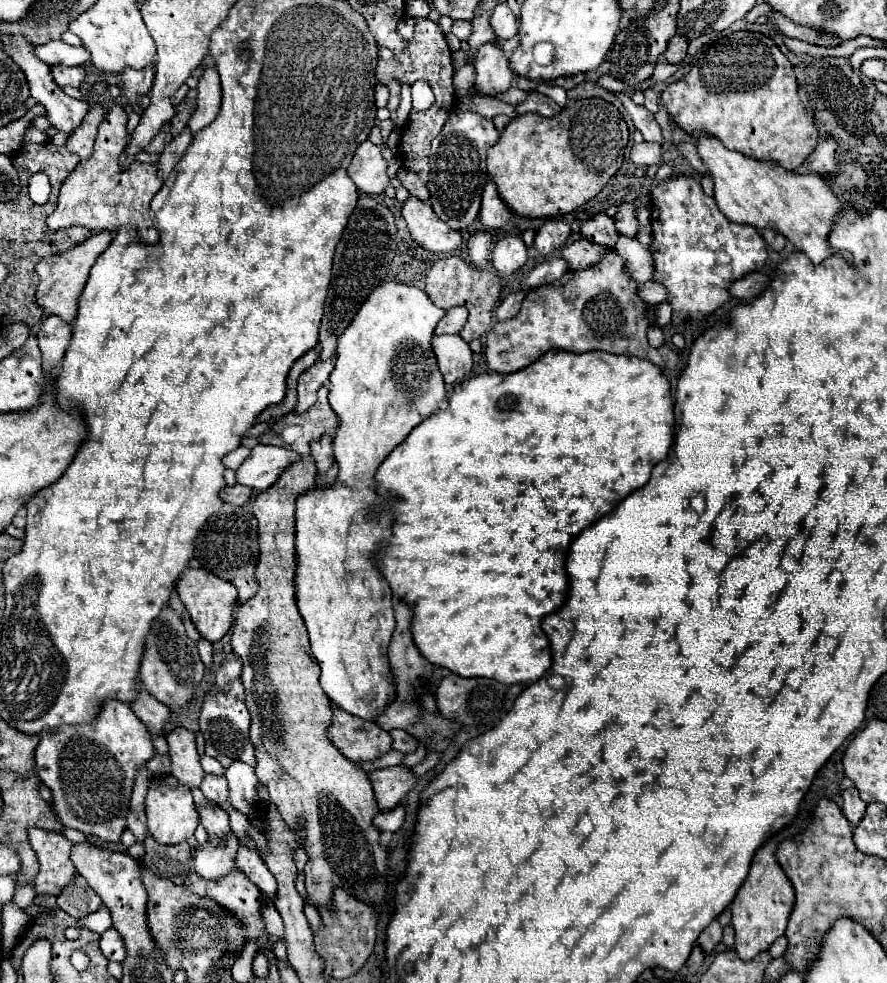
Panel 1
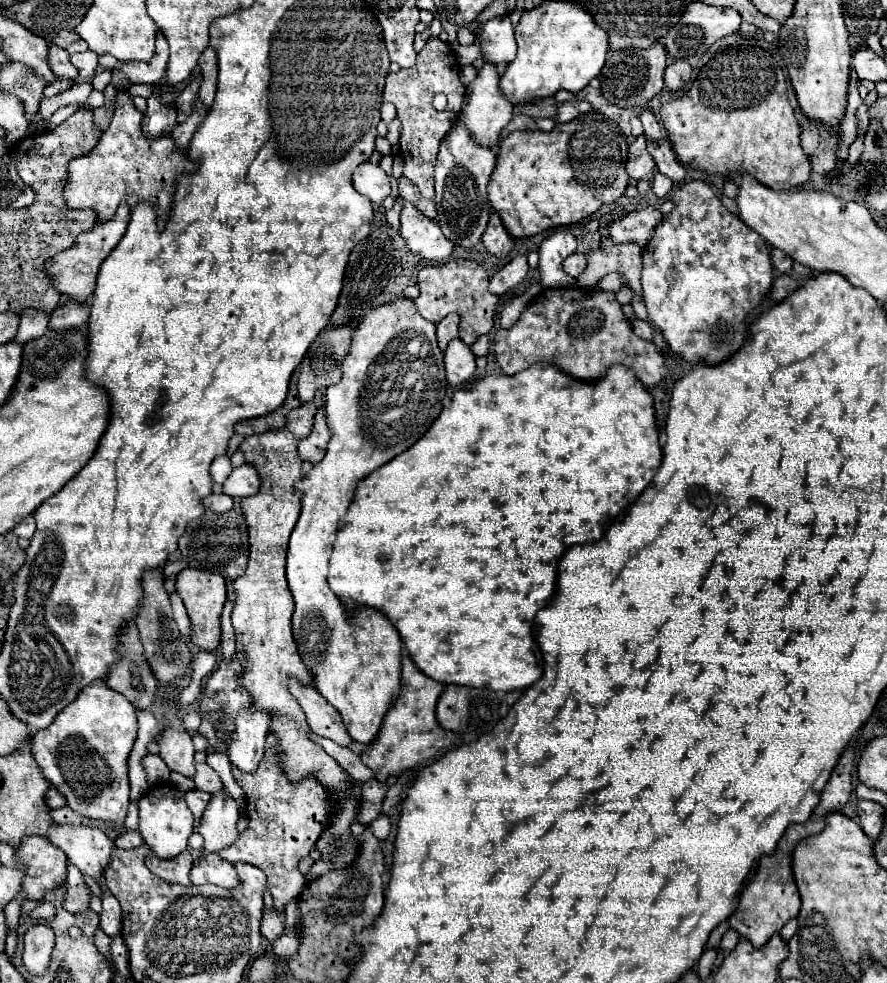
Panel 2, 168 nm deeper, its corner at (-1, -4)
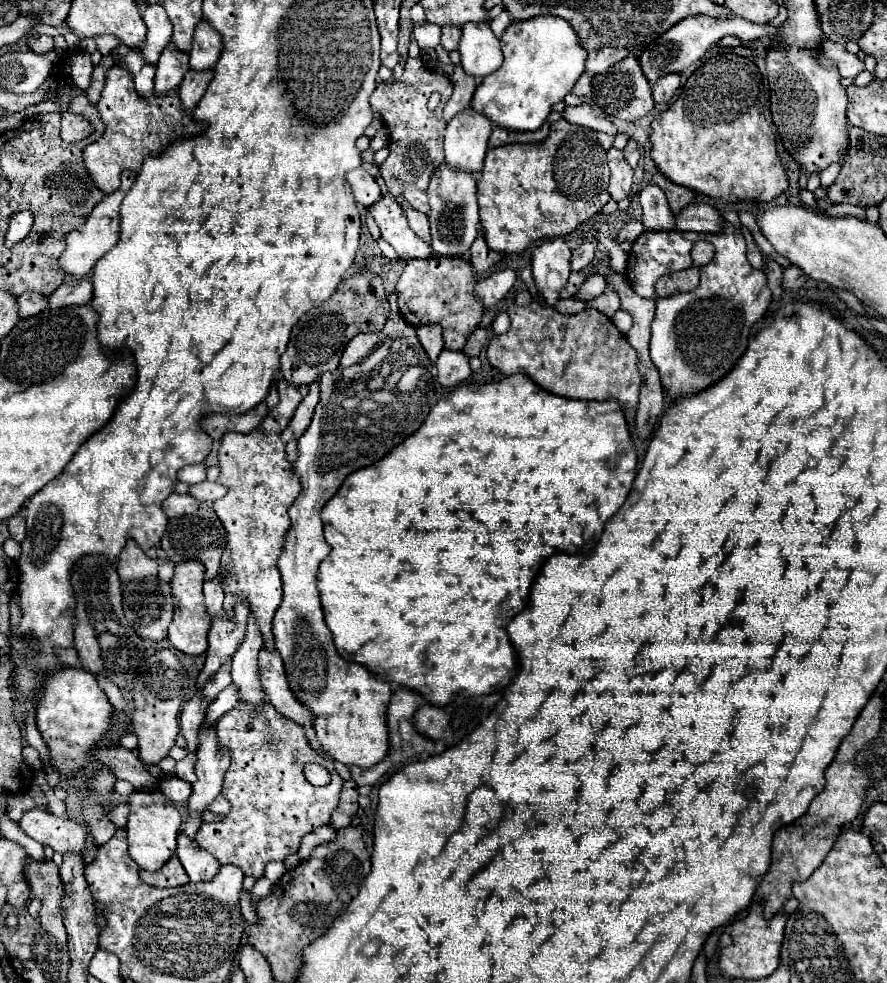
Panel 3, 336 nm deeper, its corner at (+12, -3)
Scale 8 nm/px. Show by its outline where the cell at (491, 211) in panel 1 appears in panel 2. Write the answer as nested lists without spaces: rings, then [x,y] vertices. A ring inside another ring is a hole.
[[[491,213],[491,219],[489,219],[489,225],[487,225],[487,231],[483,233],[483,245],[485,249],[495,255],[495,257],[507,257],[509,251],[513,249],[515,241],[513,237],[505,231],[501,219],[497,217],[497,213]]]

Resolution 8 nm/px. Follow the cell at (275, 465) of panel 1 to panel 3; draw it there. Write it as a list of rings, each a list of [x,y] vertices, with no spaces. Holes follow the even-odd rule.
[[[200,482],[200,484],[194,484],[190,488],[190,494],[194,498],[200,498],[200,502],[214,502],[218,498],[224,498],[228,492],[226,486],[222,486],[220,482]]]

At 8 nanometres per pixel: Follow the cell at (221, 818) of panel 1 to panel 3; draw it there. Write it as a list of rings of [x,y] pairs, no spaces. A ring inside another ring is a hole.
[[[162,778],[160,780],[160,790],[168,796],[168,800],[172,800],[174,804],[178,802],[186,802],[192,794],[192,786],[180,778]]]

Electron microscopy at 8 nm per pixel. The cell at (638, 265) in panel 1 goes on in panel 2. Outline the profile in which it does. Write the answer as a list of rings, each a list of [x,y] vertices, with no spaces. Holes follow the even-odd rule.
[[[609,273],[595,289],[597,289],[597,291],[617,291],[617,289],[621,289],[621,287],[623,287],[623,283],[621,283],[619,275],[617,275],[617,273]]]

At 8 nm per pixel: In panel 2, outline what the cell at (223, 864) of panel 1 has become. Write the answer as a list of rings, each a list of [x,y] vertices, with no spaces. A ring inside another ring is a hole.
[[[225,789],[213,793],[211,803],[207,803],[207,809],[203,811],[201,823],[197,827],[197,833],[201,833],[205,839],[203,853],[217,853],[229,847],[237,839],[237,819],[239,809],[235,799]]]

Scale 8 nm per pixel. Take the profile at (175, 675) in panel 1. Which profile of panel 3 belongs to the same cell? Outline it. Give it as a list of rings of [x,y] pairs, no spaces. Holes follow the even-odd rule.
[[[132,540],[124,548],[120,562],[118,562],[118,576],[124,586],[130,582],[140,582],[146,576],[156,576],[158,574],[158,562],[150,560]]]

